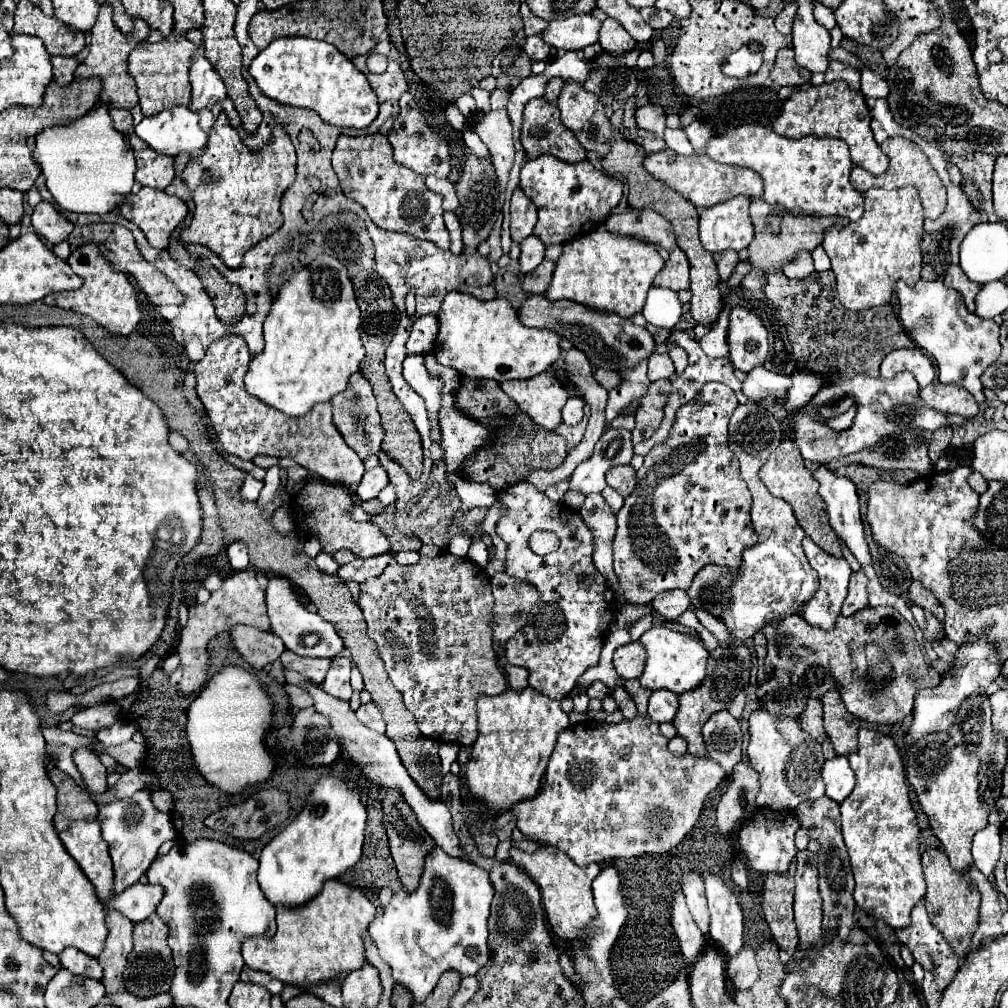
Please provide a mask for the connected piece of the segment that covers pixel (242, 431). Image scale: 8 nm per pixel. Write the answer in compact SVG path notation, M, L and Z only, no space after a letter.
M225 335L213 341L205 357L195 365L197 375L197 395L205 405L207 417L211 421L211 429L215 435L215 445L229 453L237 455L245 461L253 461L257 455L273 455L273 457L289 457L297 465L309 469L325 481L339 481L345 487L357 485L365 473L363 461L359 455L347 447L341 433L335 429L331 421L331 403L319 403L303 417L289 417L257 397L249 395L243 387L243 375L247 371L247 363L251 353L241 335Z

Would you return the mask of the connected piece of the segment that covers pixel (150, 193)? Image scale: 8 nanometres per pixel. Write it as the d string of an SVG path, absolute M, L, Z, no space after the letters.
M141 187L141 191L137 195L129 195L129 199L119 207L121 215L129 221L133 221L147 237L147 241L155 247L155 249L167 249L169 243L169 235L173 233L173 229L185 219L187 215L187 205L183 199L175 197L175 195L167 195L161 189L153 189L153 187Z

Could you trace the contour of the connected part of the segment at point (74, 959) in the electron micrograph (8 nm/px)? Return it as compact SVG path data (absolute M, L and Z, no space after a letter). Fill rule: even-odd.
M67 947L65 951L61 951L59 961L61 961L61 967L69 969L73 975L81 975L81 977L89 977L89 979L103 977L103 969L101 969L99 961L95 957L89 957L85 953L77 951L75 947Z

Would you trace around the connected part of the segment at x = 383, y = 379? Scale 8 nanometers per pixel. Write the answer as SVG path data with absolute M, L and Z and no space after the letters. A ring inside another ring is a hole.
M365 357L361 361L361 373L363 377L371 383L373 387L373 393L377 397L377 403L379 403L379 415L381 415L381 427L385 431L385 437L383 437L383 449L397 461L405 467L405 471L413 477L413 479L419 479L421 475L421 463L423 463L423 449L421 449L421 437L419 437L419 431L415 429L413 421L409 419L409 413L401 407L401 401L397 399L397 395L393 393L391 385L389 385L389 379L385 375L385 367L383 367L383 359L375 359L375 357Z

